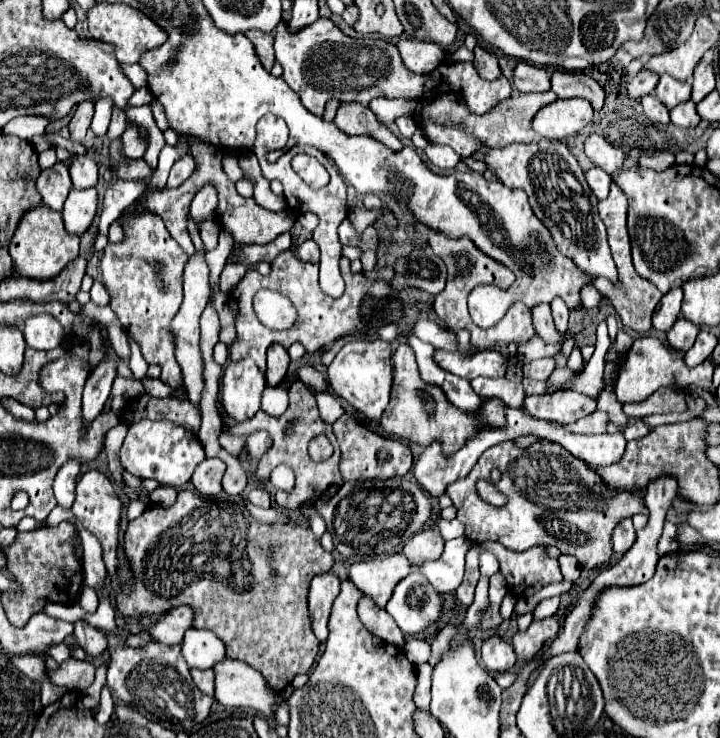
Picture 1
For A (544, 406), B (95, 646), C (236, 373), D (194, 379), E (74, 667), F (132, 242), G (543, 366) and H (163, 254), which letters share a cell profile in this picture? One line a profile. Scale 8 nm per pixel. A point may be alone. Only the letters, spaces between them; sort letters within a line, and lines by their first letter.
A
B
C
D
E
F H
G

